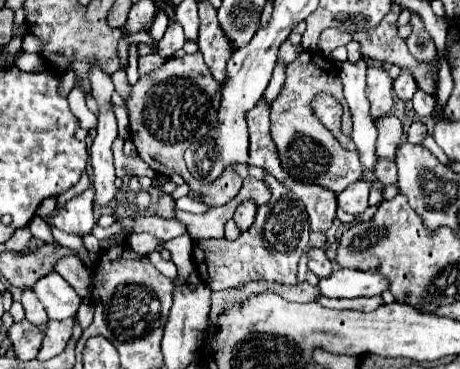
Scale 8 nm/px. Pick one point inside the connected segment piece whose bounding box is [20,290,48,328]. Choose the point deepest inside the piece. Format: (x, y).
(35, 313)

